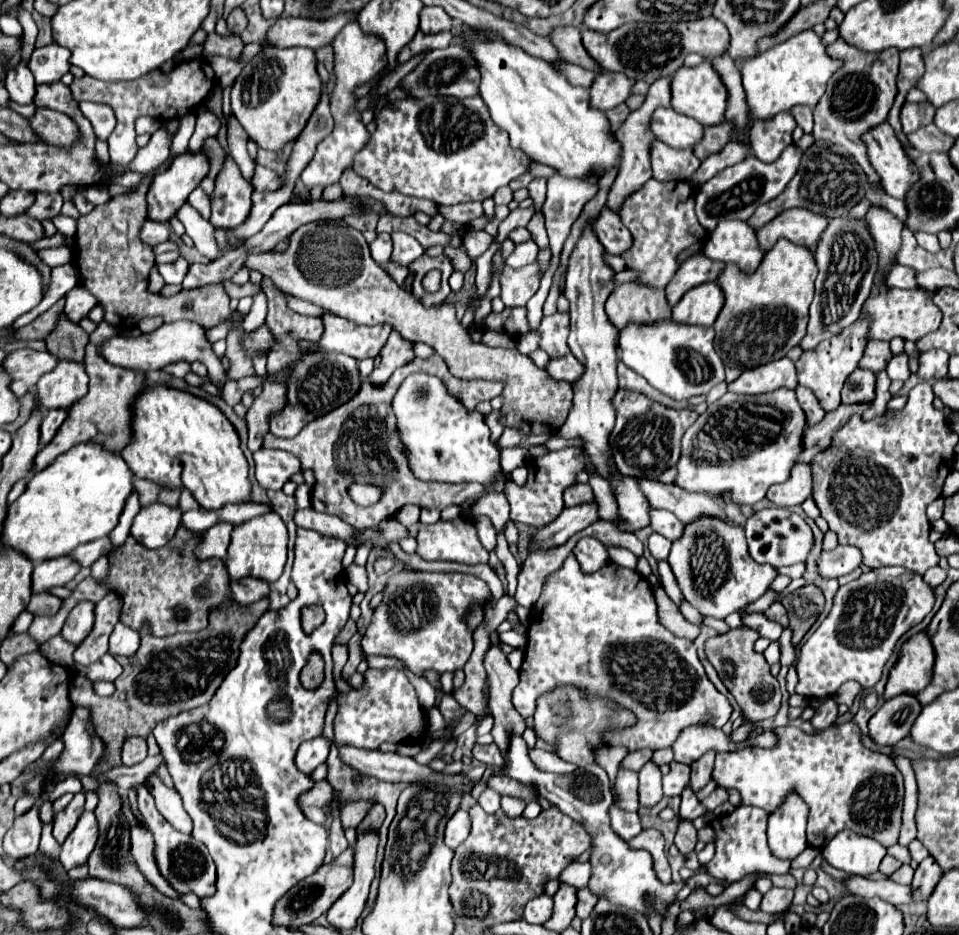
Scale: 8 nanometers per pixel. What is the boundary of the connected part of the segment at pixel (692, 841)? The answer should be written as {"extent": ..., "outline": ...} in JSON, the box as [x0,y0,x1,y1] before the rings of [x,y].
{"extent":[674,821,698,855],"outline":[[[688,821],[688,823],[680,823],[678,833],[676,833],[676,839],[674,839],[674,845],[678,847],[678,851],[680,851],[682,855],[688,855],[688,853],[694,851],[696,843],[698,843],[698,837],[696,837],[694,825],[692,825],[690,821]]]}

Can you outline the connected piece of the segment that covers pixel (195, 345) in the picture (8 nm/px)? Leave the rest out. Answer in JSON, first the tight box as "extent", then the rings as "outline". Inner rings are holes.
{"extent":[98,323,226,389],"outline":[[[172,323],[172,325],[162,325],[160,329],[148,333],[148,335],[140,335],[140,337],[120,337],[114,335],[108,341],[100,343],[98,353],[112,365],[118,367],[126,367],[126,369],[136,369],[136,371],[154,371],[154,369],[162,369],[164,365],[176,363],[176,361],[202,361],[208,367],[208,377],[210,381],[222,389],[226,383],[226,373],[218,361],[218,357],[214,355],[212,347],[208,341],[204,341],[204,329],[200,329],[200,325],[192,325],[192,323]]]}

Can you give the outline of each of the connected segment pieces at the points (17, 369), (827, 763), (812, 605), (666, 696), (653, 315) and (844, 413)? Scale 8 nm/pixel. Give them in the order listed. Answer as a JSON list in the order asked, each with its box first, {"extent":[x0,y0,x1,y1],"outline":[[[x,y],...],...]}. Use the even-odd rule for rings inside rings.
[{"extent":[4,349,56,397],"outline":[[[18,349],[8,355],[4,361],[8,373],[12,373],[12,393],[22,397],[28,393],[36,381],[50,373],[56,367],[56,357],[48,351],[34,351],[34,349]]]},{"extent":[712,721,904,847],"outline":[[[854,721],[832,725],[824,733],[806,735],[798,727],[778,729],[778,747],[747,747],[731,753],[716,753],[712,779],[718,787],[736,789],[742,805],[776,811],[784,797],[798,793],[808,805],[808,843],[824,847],[842,829],[872,837],[884,847],[898,841],[904,799],[902,775],[894,761],[862,743],[862,731]]]},{"extent":[784,585,824,645],"outline":[[[804,585],[784,597],[784,609],[788,611],[790,629],[792,629],[792,645],[798,645],[800,639],[814,625],[818,615],[824,611],[824,595],[814,585]]]},{"extent":[512,553,733,751],"outline":[[[572,553],[566,557],[558,571],[546,577],[542,593],[530,611],[528,645],[524,663],[520,667],[520,683],[514,689],[512,703],[522,717],[532,717],[536,709],[536,697],[554,689],[556,685],[566,683],[600,697],[614,699],[638,715],[638,723],[634,727],[608,731],[604,735],[606,743],[624,745],[630,751],[642,747],[668,747],[682,733],[682,729],[696,723],[708,723],[712,727],[721,728],[728,722],[733,711],[728,699],[718,693],[706,677],[694,643],[690,639],[674,637],[658,623],[654,593],[644,577],[640,577],[636,571],[616,567],[612,563],[592,575],[580,573],[580,565],[576,565],[576,557]]]},{"extent":[606,281,670,329],"outline":[[[636,281],[618,285],[606,301],[610,321],[622,329],[628,321],[658,321],[670,315],[664,289],[640,285]]]},{"extent":[796,405,870,463],"outline":[[[840,405],[836,411],[826,413],[824,419],[816,425],[808,425],[802,433],[802,453],[796,459],[796,463],[810,463],[812,457],[820,451],[824,451],[828,447],[828,441],[832,441],[832,433],[836,433],[836,429],[840,429],[840,425],[844,425],[848,421],[850,415],[858,413],[862,415],[870,405]]]}]

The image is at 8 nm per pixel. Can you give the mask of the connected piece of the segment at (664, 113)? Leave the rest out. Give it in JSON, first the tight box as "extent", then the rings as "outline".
{"extent":[650,107,702,147],"outline":[[[658,107],[650,117],[650,131],[654,137],[670,147],[694,147],[702,139],[702,125],[676,113],[672,107]]]}

